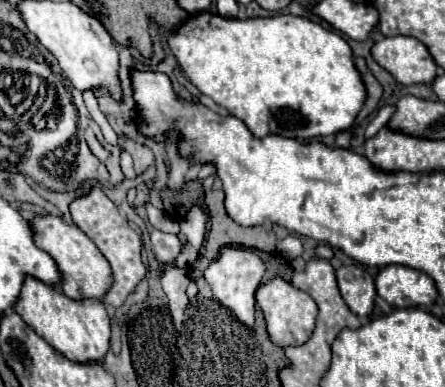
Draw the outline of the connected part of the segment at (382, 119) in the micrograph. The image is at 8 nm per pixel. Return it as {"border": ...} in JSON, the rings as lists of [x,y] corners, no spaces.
{"border":[[[383,105],[383,107],[377,111],[375,119],[369,123],[369,127],[367,127],[367,131],[365,131],[365,137],[373,137],[373,135],[383,127],[383,125],[387,125],[395,111],[397,111],[395,105]]]}

